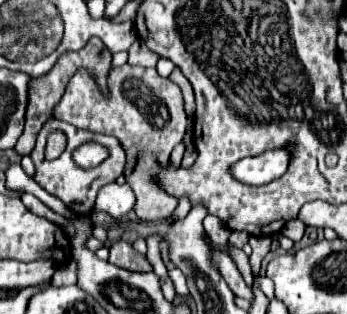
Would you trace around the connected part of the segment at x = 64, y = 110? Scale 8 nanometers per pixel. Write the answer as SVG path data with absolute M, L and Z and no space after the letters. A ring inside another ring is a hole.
M130 64L112 68L108 76L108 86L110 96L104 98L98 92L98 86L90 78L90 74L86 70L78 70L70 80L60 104L56 106L54 116L80 130L116 136L128 156L128 166L124 174L136 194L136 216L142 222L162 222L172 216L178 200L164 194L152 182L150 174L154 174L162 164L168 162L172 148L184 138L184 132L188 128L182 92L174 82L162 78L156 68L140 68Z

